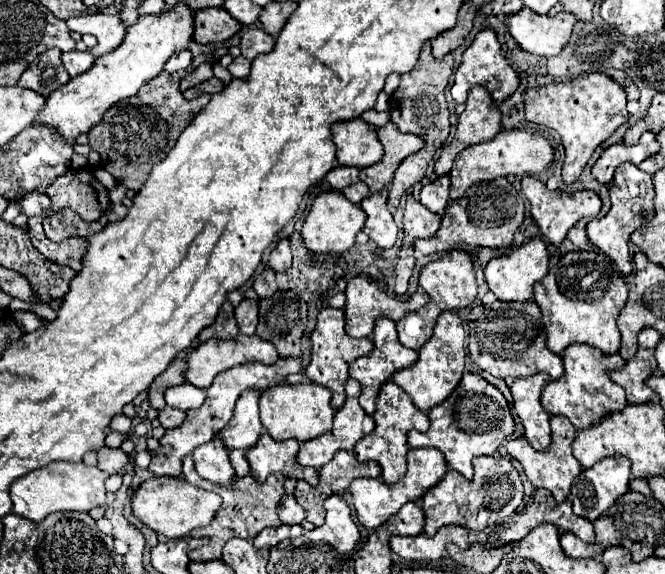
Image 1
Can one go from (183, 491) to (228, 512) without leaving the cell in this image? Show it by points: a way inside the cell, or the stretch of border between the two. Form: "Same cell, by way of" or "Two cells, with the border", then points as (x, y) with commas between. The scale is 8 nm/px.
Two cells, with the border (182, 476), (188, 482), (221, 496), (220, 508), (214, 514), (213, 520), (208, 526), (191, 531), (189, 536)

